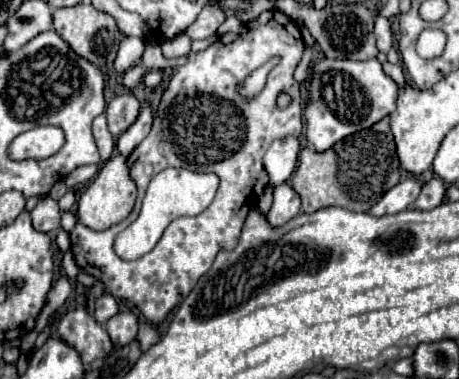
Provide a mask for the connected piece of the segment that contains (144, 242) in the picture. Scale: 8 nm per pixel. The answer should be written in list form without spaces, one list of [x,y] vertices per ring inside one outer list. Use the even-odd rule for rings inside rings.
[[[168,167],[158,175],[154,175],[142,201],[142,215],[138,215],[138,219],[132,225],[120,231],[114,241],[116,255],[120,259],[130,261],[152,251],[154,245],[160,241],[168,223],[172,223],[176,217],[182,217],[182,215],[190,215],[190,217],[200,215],[214,201],[218,183],[220,179],[214,173],[196,173],[190,169],[174,169],[174,167]]]

